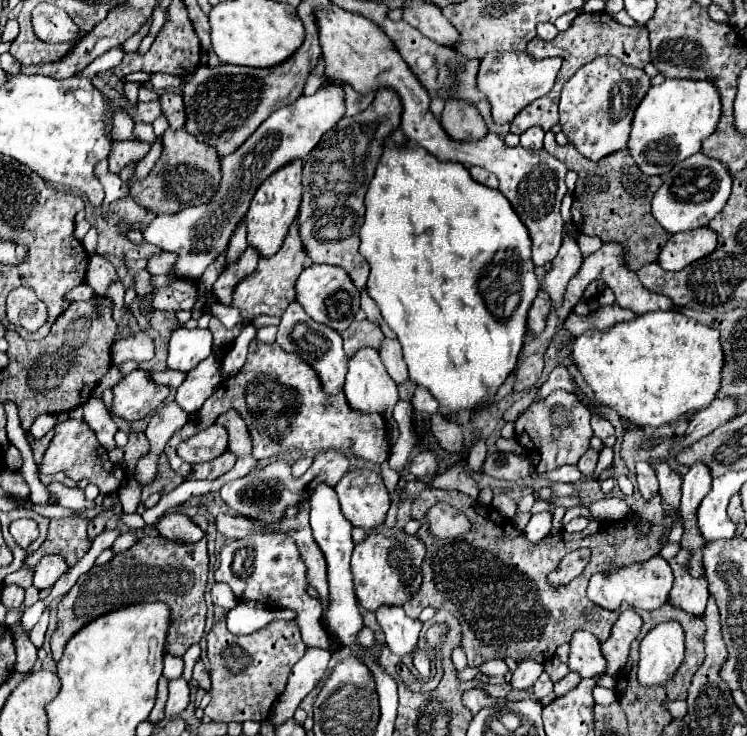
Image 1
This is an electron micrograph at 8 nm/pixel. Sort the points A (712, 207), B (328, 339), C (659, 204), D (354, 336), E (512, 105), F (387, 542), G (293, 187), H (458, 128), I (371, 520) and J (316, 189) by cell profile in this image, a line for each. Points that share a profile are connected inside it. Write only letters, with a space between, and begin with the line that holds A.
A C
B
D
E
F
G
H
I
J

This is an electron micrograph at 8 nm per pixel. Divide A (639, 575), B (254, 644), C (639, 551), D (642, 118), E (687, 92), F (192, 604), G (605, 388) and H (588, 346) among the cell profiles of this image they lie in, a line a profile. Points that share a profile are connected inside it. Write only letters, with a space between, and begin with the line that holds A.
A
B
C
D E
F
G H

